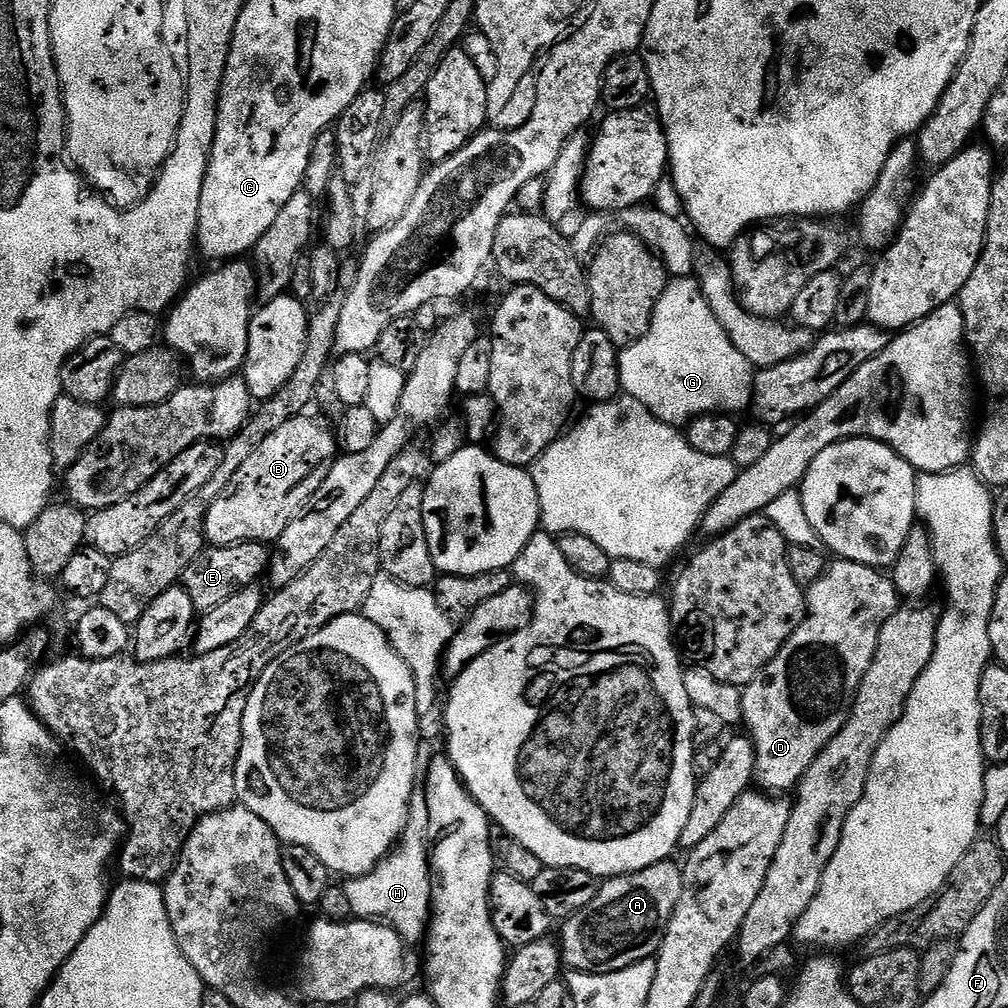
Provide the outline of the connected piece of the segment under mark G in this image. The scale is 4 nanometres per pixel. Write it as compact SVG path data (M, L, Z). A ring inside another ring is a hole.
M673 277L655 304L651 324L642 338L619 353L620 384L623 393L653 417L673 426L684 426L695 417L732 414L743 403L751 403L754 369L730 342L729 335L710 310L695 277Z

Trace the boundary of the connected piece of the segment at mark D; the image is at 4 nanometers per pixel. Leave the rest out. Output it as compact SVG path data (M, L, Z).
M833 559L821 576L806 588L804 620L775 658L749 684L743 685L740 697L740 716L749 724L746 732L756 747L754 780L765 793L791 793L806 770L810 770L814 758L818 758L838 730L842 730L852 699L880 645L884 624L897 607L896 588L883 571L849 560Z

